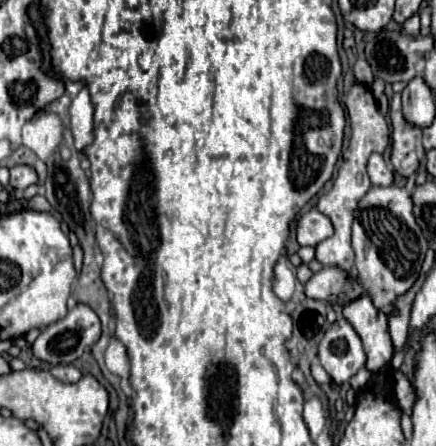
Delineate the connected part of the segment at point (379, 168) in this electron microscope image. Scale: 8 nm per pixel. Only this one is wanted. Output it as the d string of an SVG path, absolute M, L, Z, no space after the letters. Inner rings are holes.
M374 153L370 157L368 175L370 175L372 185L380 185L380 187L388 187L394 181L394 173L392 173L392 169L388 169L388 165L380 153Z

